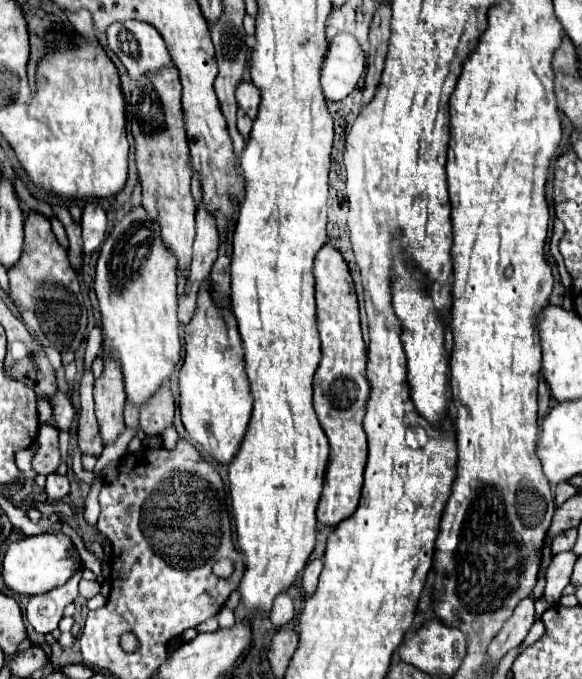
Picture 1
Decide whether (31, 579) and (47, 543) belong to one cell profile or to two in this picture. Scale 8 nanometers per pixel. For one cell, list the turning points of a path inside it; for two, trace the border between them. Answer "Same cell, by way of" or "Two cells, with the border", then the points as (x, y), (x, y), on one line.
Same cell, by way of (36, 559)

